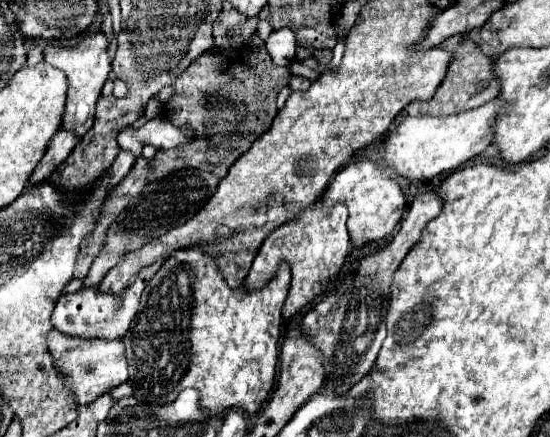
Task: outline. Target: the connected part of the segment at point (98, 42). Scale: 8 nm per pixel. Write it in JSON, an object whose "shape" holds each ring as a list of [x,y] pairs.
{"shape":[[[91,33],[87,37],[83,37],[83,41],[71,49],[57,49],[57,47],[45,47],[43,49],[43,57],[45,63],[63,71],[67,77],[67,103],[65,103],[65,113],[61,119],[61,129],[75,133],[75,137],[83,137],[91,125],[93,125],[93,117],[95,117],[95,103],[101,95],[103,83],[107,81],[107,75],[111,71],[111,61],[107,57],[107,37],[105,33]]]}

